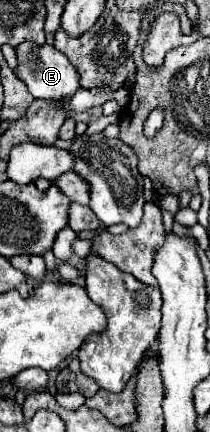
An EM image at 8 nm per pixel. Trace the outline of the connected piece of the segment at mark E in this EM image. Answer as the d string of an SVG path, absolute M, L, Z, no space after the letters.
M24 42L16 48L18 52L18 68L16 68L16 76L26 82L28 92L34 98L42 98L42 100L64 100L64 98L72 98L76 90L80 90L80 76L76 74L76 68L68 62L68 58L58 52L54 46L36 46L30 42Z

